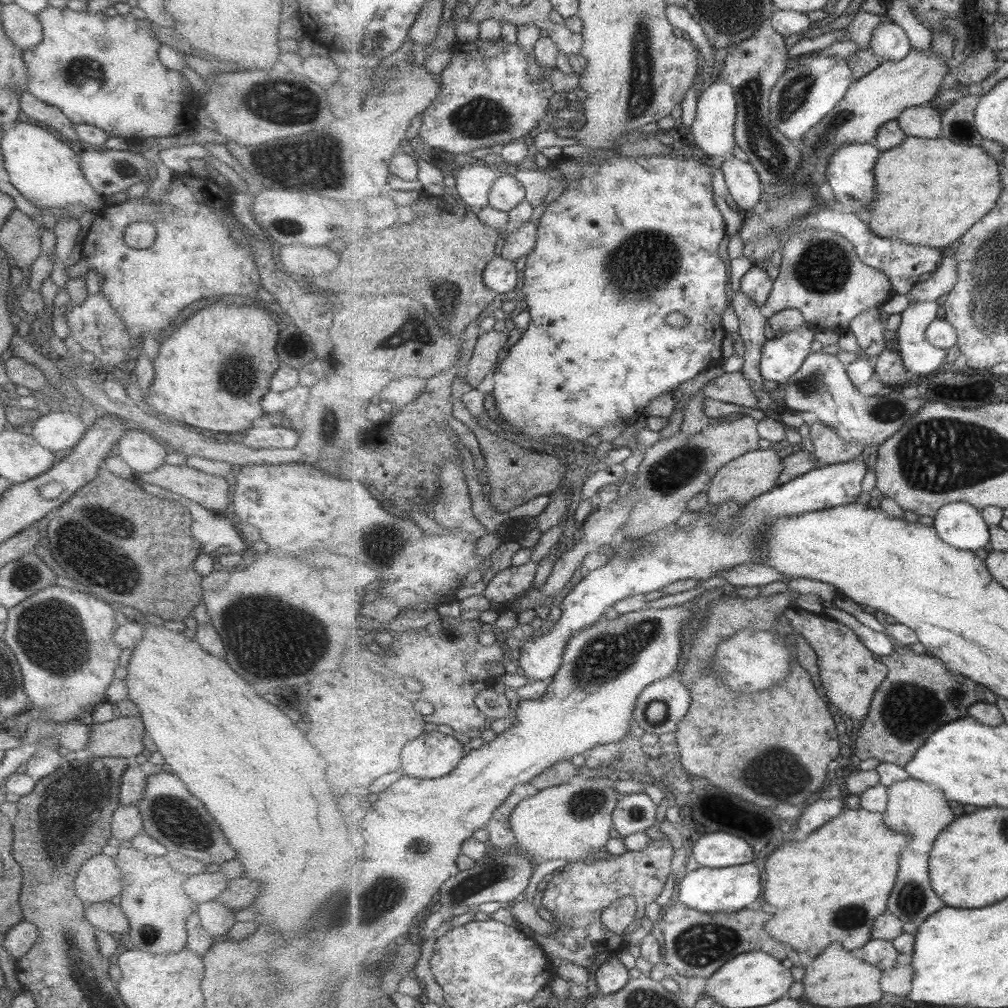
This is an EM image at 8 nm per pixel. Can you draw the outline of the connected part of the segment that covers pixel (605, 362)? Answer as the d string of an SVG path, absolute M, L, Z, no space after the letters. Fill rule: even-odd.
M562 156L562 157L560 157L560 158L559 158L559 159L558 159L558 161L557 161L557 162L556 162L556 163L554 163L554 164L553 164L553 167L552 167L552 170L553 170L553 172L554 172L554 174L555 174L555 175L556 175L556 176L557 176L557 179L559 179L559 180L562 180L562 179L563 179L563 178L564 178L564 179L565 179L565 180L566 180L566 182L569 182L569 183L570 183L570 187L568 187L568 189L566 189L566 191L564 191L564 193L562 193L562 194L561 194L561 195L560 195L560 196L559 196L559 197L558 197L558 198L557 198L557 199L556 199L556 200L555 200L555 201L554 201L554 202L552 202L552 203L550 203L550 205L549 205L549 206L548 206L548 207L547 207L547 209L546 209L546 211L545 211L545 212L544 212L544 213L543 213L543 215L542 215L542 217L541 217L541 218L540 218L540 223L539 223L539 224L538 224L538 248L536 248L536 249L534 249L534 254L528 254L528 256L527 256L527 258L526 258L526 262L525 262L525 270L524 270L524 287L523 287L523 288L522 288L522 291L523 291L523 293L524 293L524 295L525 295L525 296L524 296L524 299L525 299L525 302L526 302L526 304L527 304L527 309L529 309L529 312L530 312L530 317L531 317L531 318L532 318L532 319L531 319L531 322L530 322L530 325L529 325L529 328L528 328L528 330L527 330L527 331L526 331L526 332L525 332L525 334L524 334L524 335L523 335L523 337L522 337L522 338L521 338L521 339L520 339L520 340L519 340L519 341L518 341L518 342L517 342L517 343L516 343L516 344L515 344L515 346L514 346L514 347L513 347L513 348L512 348L512 349L511 349L511 350L510 350L510 351L509 351L509 356L508 356L508 357L507 357L507 358L506 358L506 359L505 359L505 360L504 360L504 361L503 361L503 362L502 362L502 363L501 363L501 364L500 364L500 366L498 366L498 370L497 370L497 371L496 371L496 373L495 373L495 375L494 375L494 378L495 378L495 381L496 381L496 384L495 384L495 389L494 389L494 391L493 391L493 392L494 392L494 394L495 394L495 398L496 398L496 409L498 409L498 411L499 411L499 414L500 414L500 416L499 416L499 418L497 418L497 419L496 419L496 420L495 420L495 423L496 423L496 422L498 422L498 423L497 423L497 426L499 426L499 428L501 428L501 430L503 430L503 432L509 432L509 431L511 431L511 432L516 432L516 433L517 433L517 432L518 432L518 435L519 435L519 436L523 436L523 438L527 438L527 437L525 437L525 435L528 435L528 436L531 436L531 437L532 437L532 441L531 441L531 442L539 442L539 444L545 444L545 445L547 445L547 444L549 444L549 445L548 445L548 446L549 446L549 450L550 450L550 451L554 451L554 447L557 447L557 450L560 450L560 449L558 449L558 447L559 447L559 446L562 446L562 444L568 444L568 443L569 443L569 442L570 442L570 441L571 441L571 440L582 440L582 441L583 441L583 442L585 442L585 443L586 443L586 442L587 442L587 438L590 438L590 436L594 436L594 434L596 434L596 435L600 435L600 431L602 431L602 428L604 428L604 427L606 427L606 426L608 426L608 425L610 425L610 423L612 423L612 422L616 422L616 421L624 421L624 420L628 420L628 421L630 421L630 422L632 422L632 423L634 423L634 422L635 422L635 420L636 420L636 419L637 419L637 418L640 418L640 416L647 416L647 415L646 415L646 409L648 409L648 408L650 408L650 405L651 405L651 404L652 404L652 401L656 401L656 400L658 400L658 398L660 398L660 397L663 397L663 396L664 396L664 395L668 395L668 394L674 394L674 392L676 392L676 390L678 390L678 388L680 388L680 386L682 386L682 384L684 384L684 382L688 382L688 380L692 380L692 379L693 379L693 378L696 378L696 376L698 376L698 374L704 374L704 373L705 373L705 371L707 371L707 370L711 370L711 369L713 369L713 368L714 368L714 367L715 367L715 366L717 366L717 365L718 365L718 364L720 364L720 362L721 362L721 361L720 361L720 360L723 360L723 358L725 358L725 350L724 350L724 346L725 346L725 341L726 341L726 340L727 340L727 336L728 336L728 332L727 332L727 331L726 331L726 330L725 330L725 328L724 328L724 312L726 312L726 308L728 308L728 306L730 306L730 296L728 296L728 266L726 266L726 262L724 262L724 260L722 260L722 254L720 254L720 246L722 246L722 242L724 242L724 238L726 238L726 236L728 236L728 235L729 235L729 234L728 234L728 228L727 228L727 223L726 223L726 220L725 220L725 217L724 217L724 214L723 214L723 213L722 213L722 210L720 210L720 209L719 209L719 208L718 208L718 203L716 203L716 195L714 195L714 184L712 184L712 182L714 182L714 172L712 172L712 166L711 166L711 165L709 165L709 162L708 162L708 160L707 160L707 159L699 159L699 158L693 158L693 159L690 159L690 160L689 160L689 161L688 161L688 162L684 162L684 158L682 158L682 157L680 157L680 156L675 156L675 157L674 157L674 158L670 158L670 156L658 156L658 158L638 158L638 160L632 160L632 158L628 158L628 157L626 157L626 156L623 156L623 157L620 157L620 158L618 158L618 159L612 159L612 160L610 160L610 162L606 162L606 160L604 160L604 161L597 161L597 160L596 160L596 161L591 161L591 164L589 164L589 163L588 163L588 161L590 161L590 160L586 160L586 159L585 159L585 161L584 161L584 163L580 163L580 165L577 165L577 164L575 164L575 163L576 163L576 162L578 162L578 160L573 160L573 159L568 159L568 158L566 158L566 157L565 157L565 156ZM608 166L610 166L610 168L612 168L612 172L614 172L614 170L616 170L616 168L618 168L618 170L616 170L616 172L614 172L614 176L612 176L612 178L610 178L610 180L608 180L608 174L604 174L604 168L608 168ZM675 312L681 312L681 313L682 313L682 314L684 314L684 315L686 315L686 316L687 316L687 317L688 317L688 318L690 318L690 325L688 325L688 327L684 327L684 328L682 328L682 327L674 327L674 326L670 326L670 324L669 324L669 322L668 322L668 317L669 317L669 316L670 316L670 315L672 315L672 314L674 314L674 313L675 313Z

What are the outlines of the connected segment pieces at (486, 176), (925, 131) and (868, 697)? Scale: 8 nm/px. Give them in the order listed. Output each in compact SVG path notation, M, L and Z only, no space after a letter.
M468 166L458 174L456 188L467 206L479 211L490 205L490 194L498 174L484 166Z
M932 105L914 106L899 119L907 137L939 139L944 130L944 113Z
M792 606L785 615L818 654L820 674L830 702L849 715L850 719L864 723L880 686L890 674L890 667L870 650L850 626L826 614L815 614L805 608Z

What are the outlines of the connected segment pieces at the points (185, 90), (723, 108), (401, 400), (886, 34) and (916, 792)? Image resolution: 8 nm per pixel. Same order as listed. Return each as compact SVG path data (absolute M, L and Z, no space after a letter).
M50 5L37 17L42 23L42 42L24 50L22 54L31 78L27 92L35 98L62 110L72 123L97 126L108 132L109 137L122 137L125 140L173 137L186 131L193 134L197 130L193 88L182 73L168 70L160 64L158 49L162 42L151 30L150 20L138 19L133 13L108 16L104 11L90 14Z
M715 79L709 88L706 88L699 99L699 113L693 124L692 131L697 146L702 149L708 158L720 157L726 160L734 159L734 152L738 145L736 137L737 119L739 116L736 90L727 81Z
M404 376L390 382L381 393L379 402L398 410L416 402L428 388L427 378Z
M893 21L884 22L876 29L870 48L874 49L878 56L894 62L904 60L913 50L912 40L906 30Z
M910 778L889 787L890 802L886 814L886 824L897 832L905 832L913 842L910 848L902 853L901 876L890 899L889 911L896 914L904 922L914 922L919 928L947 904L934 890L933 878L930 874L930 858L934 850L936 838L956 820L956 814L946 798L944 790L936 790L930 782Z

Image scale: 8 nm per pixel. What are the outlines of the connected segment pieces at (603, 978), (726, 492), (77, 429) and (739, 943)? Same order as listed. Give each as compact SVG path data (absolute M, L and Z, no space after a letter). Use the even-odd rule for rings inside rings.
M613 952L595 975L600 992L607 995L616 994L625 989L633 979L630 976L630 968L618 958L616 953Z
M773 447L765 450L760 449L727 464L705 491L710 494L713 506L720 506L720 504L728 501L747 504L776 489L780 485L779 480L782 478L782 473L786 472L786 469L786 459L780 458L778 450Z
M62 410L41 415L32 422L32 438L54 454L68 451L80 442L87 427L77 411Z
M678 902L667 910L660 928L665 936L665 960L687 978L701 976L712 978L724 965L741 954L754 951L766 951L776 958L788 958L788 945L774 938L766 925L772 920L772 914L762 911L758 906L737 913L707 913Z

